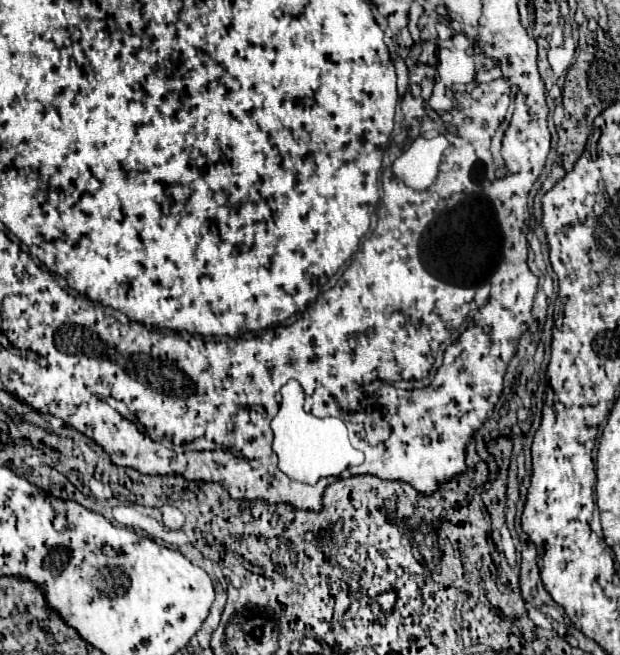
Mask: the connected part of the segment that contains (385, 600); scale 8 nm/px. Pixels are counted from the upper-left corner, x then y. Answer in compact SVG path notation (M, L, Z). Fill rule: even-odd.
M389 589L385 593L379 593L379 597L375 597L381 613L391 613L395 609L395 601L397 601L397 589Z

